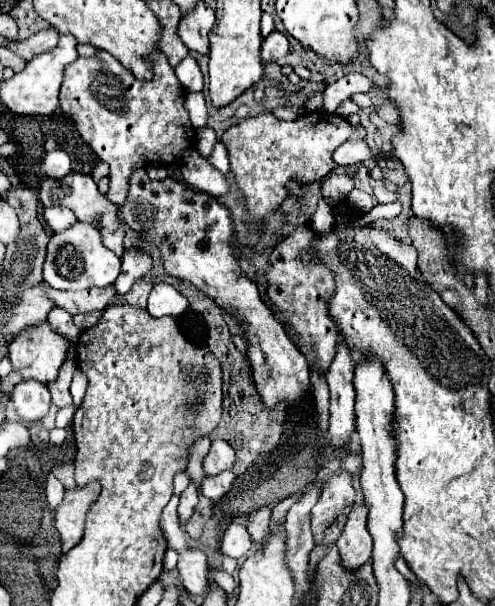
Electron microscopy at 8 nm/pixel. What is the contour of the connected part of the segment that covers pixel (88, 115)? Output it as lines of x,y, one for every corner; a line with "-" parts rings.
98,51
96,57
78,57
66,67
60,87
60,107
68,113
82,139
94,153
110,165
110,189
106,199
122,205
128,195
128,179
134,169
148,165
166,165
182,159
186,149
194,147
194,129
184,107
186,91
176,79
166,55
150,57
154,67
152,81
138,81
110,53

